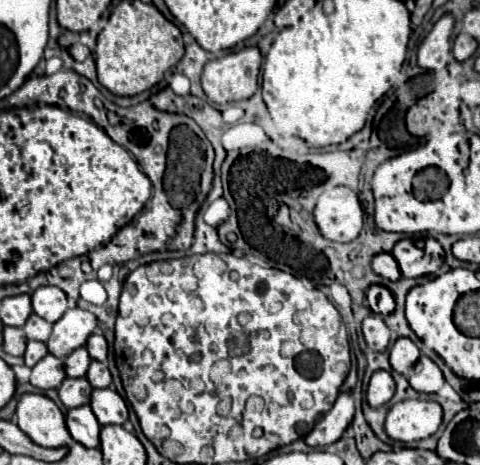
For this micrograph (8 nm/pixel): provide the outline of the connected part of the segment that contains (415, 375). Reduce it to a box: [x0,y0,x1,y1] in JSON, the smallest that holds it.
[409,356,445,394]

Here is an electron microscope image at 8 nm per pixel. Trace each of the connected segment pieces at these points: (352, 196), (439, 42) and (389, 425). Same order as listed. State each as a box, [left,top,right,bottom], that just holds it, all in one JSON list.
[[313,188,363,242],[417,14,453,72],[385,400,441,442]]

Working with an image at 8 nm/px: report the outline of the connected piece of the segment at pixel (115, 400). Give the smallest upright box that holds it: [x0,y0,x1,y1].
[91,388,129,426]

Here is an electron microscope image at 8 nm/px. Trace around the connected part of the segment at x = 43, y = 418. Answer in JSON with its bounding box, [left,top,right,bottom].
[17,394,73,448]

